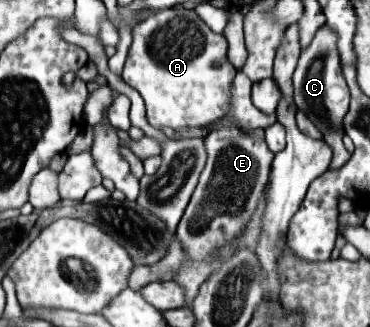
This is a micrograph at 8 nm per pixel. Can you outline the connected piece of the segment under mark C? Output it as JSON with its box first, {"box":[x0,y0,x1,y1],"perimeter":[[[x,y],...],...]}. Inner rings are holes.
{"box":[294,27,350,133],"perimeter":[[[326,27],[318,29],[314,41],[308,49],[302,51],[298,59],[298,67],[294,71],[294,103],[300,111],[304,111],[310,121],[320,129],[320,133],[328,133],[330,129],[342,129],[342,121],[348,113],[350,93],[348,85],[342,77],[340,57],[336,49],[336,35]]]}

